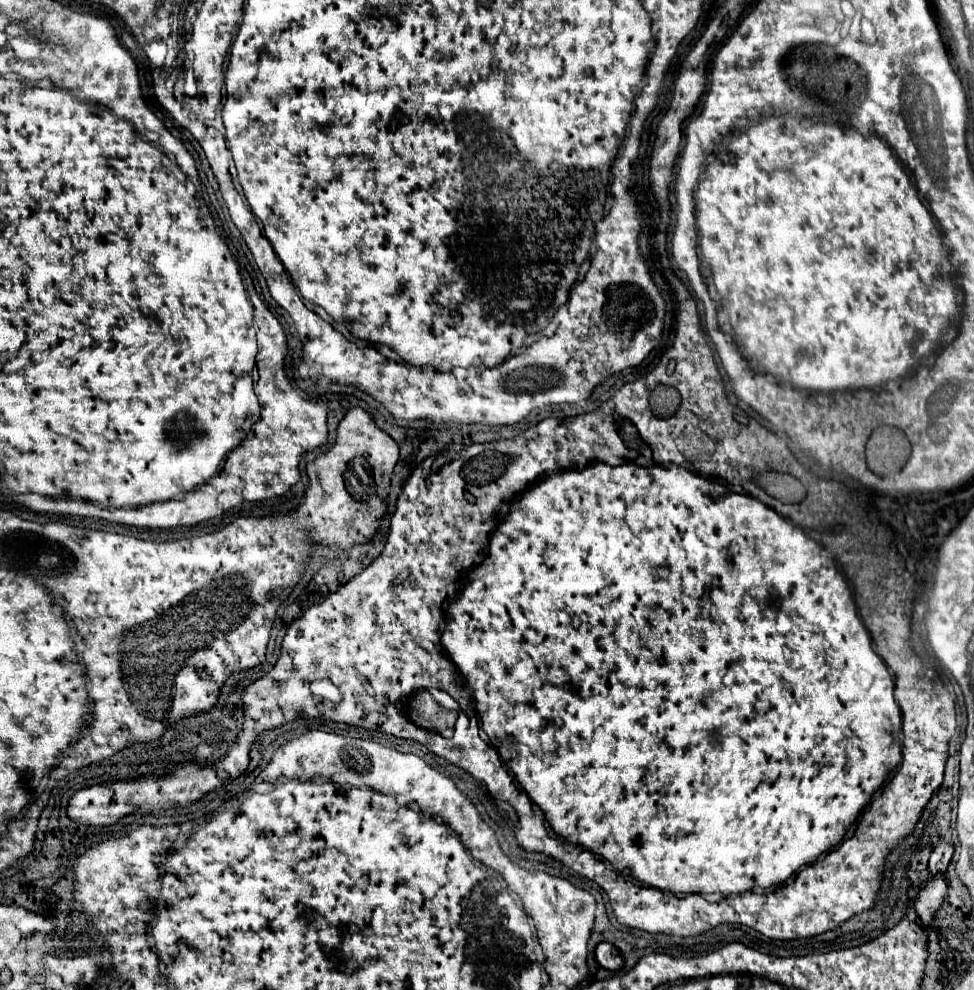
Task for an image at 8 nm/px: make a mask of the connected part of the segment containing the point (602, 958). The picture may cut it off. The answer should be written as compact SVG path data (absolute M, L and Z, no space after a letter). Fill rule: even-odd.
M599 943L595 949L595 957L601 967L611 969L611 971L617 971L623 965L623 957L621 957L619 949L611 943Z

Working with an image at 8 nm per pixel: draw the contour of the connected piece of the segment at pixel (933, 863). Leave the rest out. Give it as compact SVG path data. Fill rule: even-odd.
M945 837L945 839L941 839L941 843L939 843L939 845L933 849L933 853L931 853L929 871L931 871L933 875L937 875L937 873L945 875L951 857L953 857L953 845L951 845L951 841Z

